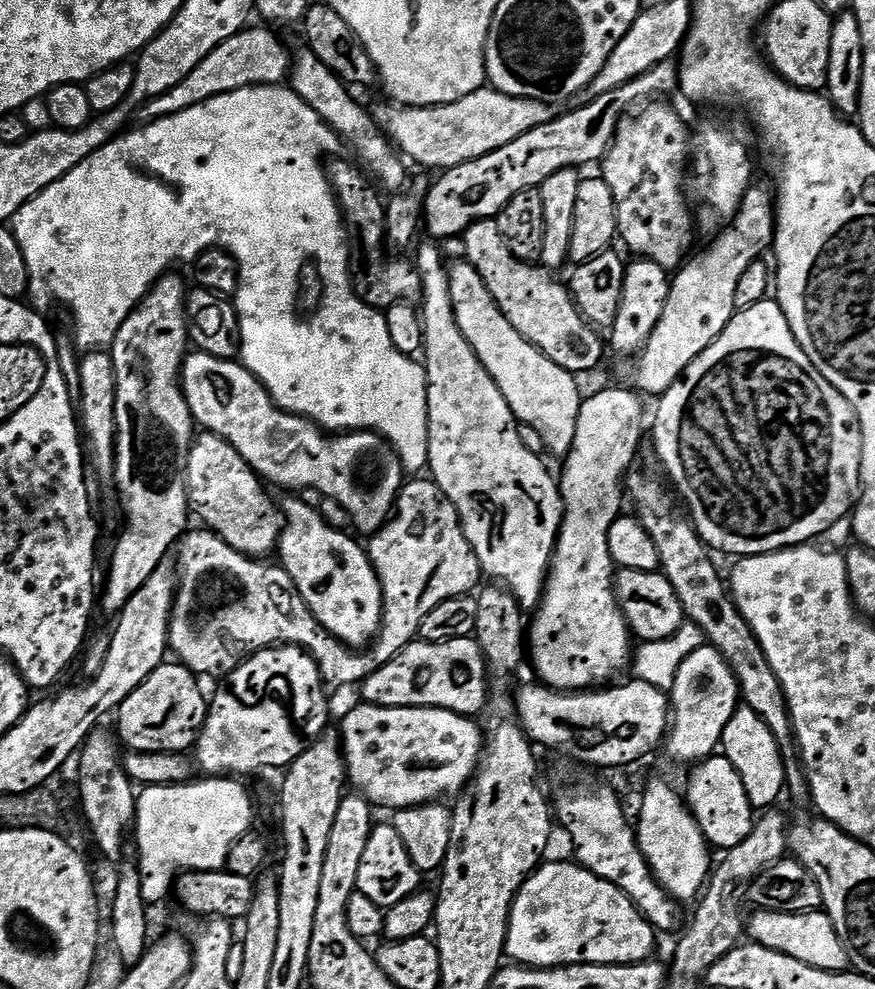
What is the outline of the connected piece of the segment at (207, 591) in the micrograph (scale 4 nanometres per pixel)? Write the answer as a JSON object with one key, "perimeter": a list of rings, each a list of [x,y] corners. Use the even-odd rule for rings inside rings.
{"perimeter":[[[424,478],[409,479],[400,489],[400,497],[396,499],[396,507],[388,517],[387,524],[371,533],[369,540],[372,541],[366,544],[368,560],[378,574],[384,595],[384,617],[380,623],[380,632],[367,650],[353,650],[347,644],[342,644],[336,636],[331,636],[313,618],[302,597],[293,590],[292,580],[283,567],[275,563],[268,564],[272,562],[260,558],[244,556],[215,532],[203,530],[189,531],[178,548],[178,591],[176,602],[172,605],[168,642],[171,651],[180,655],[177,656],[179,663],[200,678],[227,678],[242,661],[249,660],[254,653],[277,645],[294,644],[316,659],[316,665],[329,689],[344,688],[347,684],[359,685],[370,674],[386,666],[386,662],[393,660],[419,637],[422,618],[426,618],[426,614],[430,614],[438,602],[467,596],[482,580],[480,563],[466,538],[458,510],[435,482],[428,478],[420,479]]]}

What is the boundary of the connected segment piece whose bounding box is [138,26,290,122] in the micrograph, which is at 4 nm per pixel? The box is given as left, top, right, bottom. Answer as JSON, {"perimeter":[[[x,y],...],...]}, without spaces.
{"perimeter":[[[245,27],[244,31],[234,34],[234,38],[226,38],[218,50],[206,54],[174,90],[166,90],[158,98],[139,109],[141,121],[151,122],[164,116],[173,116],[179,112],[188,112],[190,106],[198,106],[218,94],[226,94],[230,90],[238,90],[255,84],[284,84],[290,72],[290,52],[284,49],[284,44],[267,27]]]}

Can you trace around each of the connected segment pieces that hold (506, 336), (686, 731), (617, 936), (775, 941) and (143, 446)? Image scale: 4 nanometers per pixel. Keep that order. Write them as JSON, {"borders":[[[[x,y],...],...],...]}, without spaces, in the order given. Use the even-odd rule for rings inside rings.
{"borders":[[[[467,262],[451,265],[448,268],[450,278],[450,298],[454,302],[454,314],[466,342],[474,350],[474,354],[486,366],[490,378],[502,390],[510,410],[516,415],[520,424],[538,430],[545,449],[553,452],[557,458],[568,455],[574,442],[574,430],[578,430],[578,414],[582,391],[576,385],[577,377],[573,373],[562,370],[558,362],[550,362],[542,350],[538,350],[510,322],[506,322],[506,314],[498,310],[490,290],[486,290],[486,282]]],[[[711,646],[694,650],[694,654],[690,654],[690,658],[686,658],[682,666],[678,666],[678,678],[674,678],[674,686],[670,690],[670,727],[666,737],[669,758],[677,760],[680,764],[688,764],[687,766],[707,760],[721,747],[726,722],[730,722],[730,718],[741,704],[740,683],[732,673],[728,660],[722,658],[718,649]]],[[[575,862],[541,863],[514,898],[508,915],[508,937],[504,951],[509,961],[526,968],[557,968],[567,964],[637,964],[653,959],[658,933],[642,913],[610,882],[598,878]]],[[[756,910],[753,913],[753,916],[751,913],[746,920],[746,932],[751,943],[761,944],[770,950],[778,950],[782,954],[790,954],[790,958],[798,958],[798,962],[806,962],[806,966],[814,966],[818,970],[842,972],[849,967],[846,946],[842,946],[842,938],[838,938],[838,930],[834,930],[827,912],[823,910],[814,912]]],[[[165,274],[161,276],[159,282],[144,295],[140,305],[130,314],[130,318],[126,318],[126,322],[122,322],[122,326],[118,330],[118,334],[114,338],[110,349],[112,361],[114,362],[114,374],[116,375],[116,397],[114,398],[114,418],[116,419],[116,479],[114,481],[114,487],[120,491],[120,504],[124,507],[124,533],[121,534],[120,541],[116,544],[116,550],[112,554],[112,565],[108,568],[108,581],[104,584],[104,608],[108,612],[112,612],[112,614],[120,613],[126,606],[126,602],[130,602],[130,598],[134,598],[134,594],[138,594],[138,590],[142,590],[142,586],[146,586],[150,574],[154,574],[154,570],[158,570],[158,566],[169,559],[168,551],[172,547],[172,551],[177,547],[178,541],[185,535],[186,529],[189,527],[189,525],[187,526],[188,516],[190,517],[190,505],[188,503],[188,459],[190,458],[192,442],[198,435],[198,425],[192,419],[192,411],[184,397],[184,390],[180,387],[180,368],[184,365],[184,357],[190,351],[190,309],[188,306],[190,292],[189,289],[184,289],[184,280],[182,277],[172,275],[176,274]]]]}

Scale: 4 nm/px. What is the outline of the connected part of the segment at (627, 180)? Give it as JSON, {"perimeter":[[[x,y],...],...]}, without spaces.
{"perimeter":[[[652,102],[635,114],[625,116],[616,128],[610,150],[604,155],[603,168],[602,179],[606,186],[610,186],[610,194],[614,194],[616,203],[616,230],[619,239],[624,239],[625,246],[633,252],[631,255],[658,262],[658,266],[669,270],[679,269],[693,251],[692,239],[698,236],[694,212],[688,209],[690,200],[686,195],[686,173],[690,168],[690,128],[684,125],[683,118],[668,102]]]}

